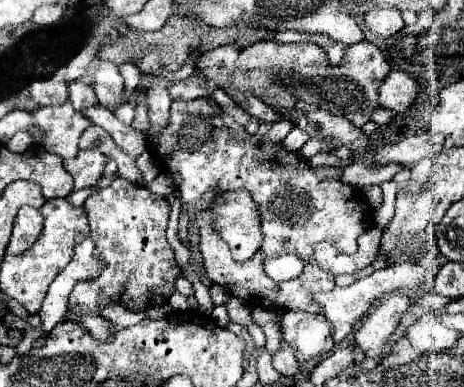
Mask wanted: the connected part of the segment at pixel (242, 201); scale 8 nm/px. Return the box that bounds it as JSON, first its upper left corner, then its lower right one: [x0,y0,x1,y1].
[211,189,263,263]

